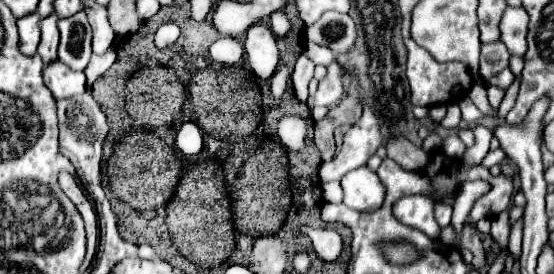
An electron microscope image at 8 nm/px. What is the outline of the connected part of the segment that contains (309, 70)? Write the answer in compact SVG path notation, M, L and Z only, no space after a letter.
M301 54L294 66L292 72L292 84L294 84L294 94L298 98L298 102L308 104L309 98L309 82L314 76L315 64L304 54Z

